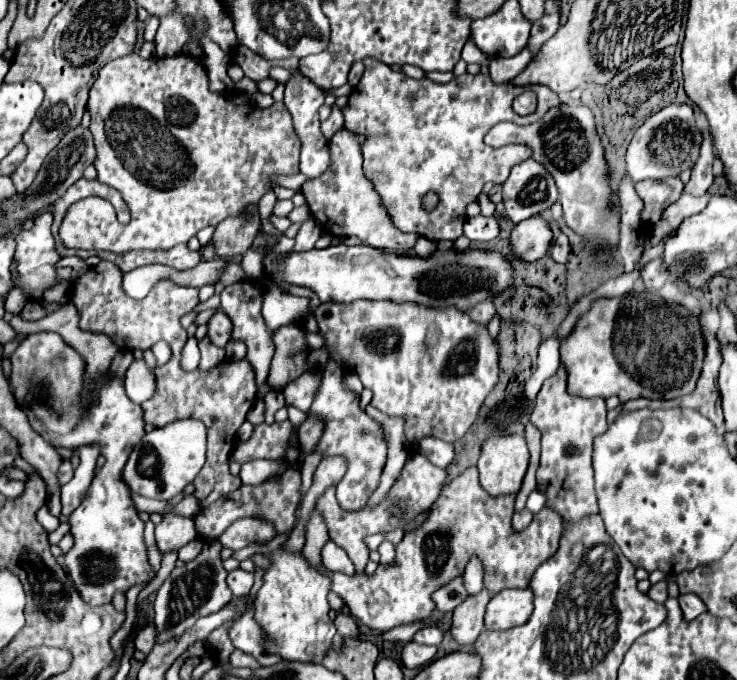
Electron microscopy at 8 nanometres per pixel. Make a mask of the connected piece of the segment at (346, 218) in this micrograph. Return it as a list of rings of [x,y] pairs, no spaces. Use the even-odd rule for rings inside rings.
[[[346,128],[338,130],[330,138],[332,148],[332,168],[320,176],[320,180],[306,180],[302,186],[302,194],[310,206],[312,218],[318,222],[318,226],[332,236],[358,236],[362,244],[388,250],[388,252],[408,252],[414,242],[416,234],[404,234],[398,228],[394,228],[388,220],[388,214],[384,208],[380,208],[380,200],[368,182],[368,178],[362,172],[362,152],[360,146],[364,142],[364,136],[354,134]]]

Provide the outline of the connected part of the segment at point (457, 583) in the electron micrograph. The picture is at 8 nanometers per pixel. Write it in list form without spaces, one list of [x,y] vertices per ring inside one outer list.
[[[456,576],[454,580],[450,580],[448,584],[444,584],[442,588],[438,588],[432,594],[432,600],[434,600],[434,604],[440,612],[452,612],[466,598],[468,598],[468,592],[464,588],[464,578],[462,576]]]

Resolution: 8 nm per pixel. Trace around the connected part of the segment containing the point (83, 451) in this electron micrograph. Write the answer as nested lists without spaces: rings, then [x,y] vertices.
[[[82,446],[78,448],[80,463],[76,468],[76,474],[68,484],[62,486],[62,514],[70,516],[82,502],[84,494],[90,488],[90,482],[94,478],[96,458],[100,456],[96,446]]]

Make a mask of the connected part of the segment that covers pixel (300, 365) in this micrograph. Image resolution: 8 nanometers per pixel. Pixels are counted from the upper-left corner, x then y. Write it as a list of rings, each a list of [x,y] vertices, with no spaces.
[[[286,326],[274,332],[276,356],[272,358],[268,380],[272,388],[282,388],[284,384],[296,380],[308,370],[306,364],[306,342],[302,338],[300,326]]]

